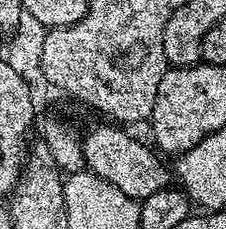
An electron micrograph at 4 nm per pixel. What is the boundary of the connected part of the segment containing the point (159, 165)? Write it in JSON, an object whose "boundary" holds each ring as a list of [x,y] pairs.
{"boundary":[[[107,125],[111,126],[99,126],[96,130],[89,131],[87,138],[82,139],[83,161],[90,173],[113,184],[113,188],[117,188],[117,192],[125,192],[125,196],[136,200],[153,196],[153,192],[166,190],[172,185],[172,171],[162,162],[164,159],[150,145],[147,147],[145,143],[138,142],[133,135],[123,131],[126,129],[120,128],[118,125]]]}

